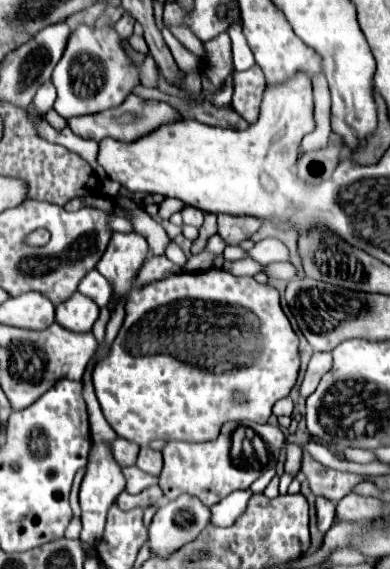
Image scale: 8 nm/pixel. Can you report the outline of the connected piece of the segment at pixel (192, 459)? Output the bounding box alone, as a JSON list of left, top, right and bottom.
[158,422,284,506]

